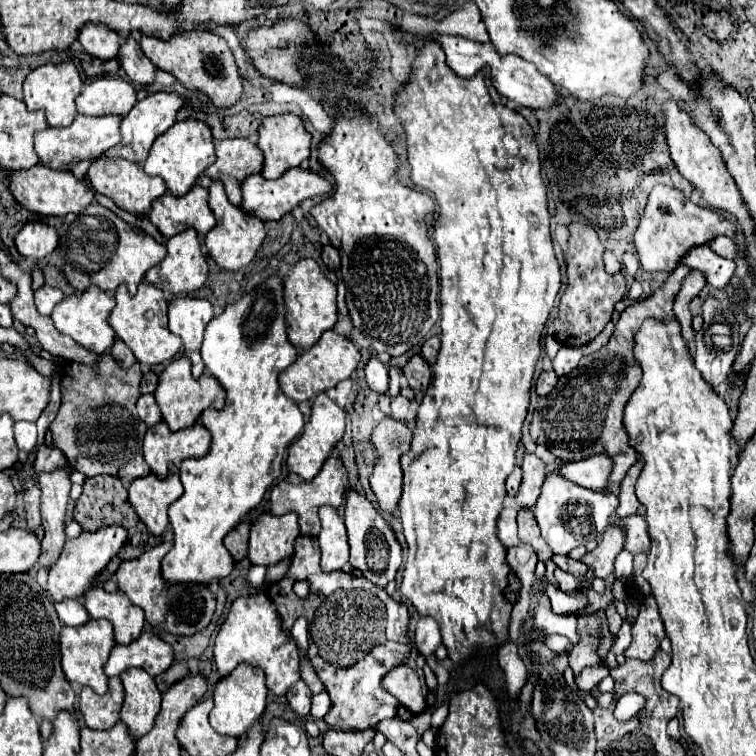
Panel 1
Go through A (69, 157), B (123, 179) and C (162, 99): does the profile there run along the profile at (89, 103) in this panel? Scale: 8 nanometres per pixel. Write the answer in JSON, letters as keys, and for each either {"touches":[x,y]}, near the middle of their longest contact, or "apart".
{"A":{"touches":[100,115]},"B":"apart","C":{"touches":[130,110]}}

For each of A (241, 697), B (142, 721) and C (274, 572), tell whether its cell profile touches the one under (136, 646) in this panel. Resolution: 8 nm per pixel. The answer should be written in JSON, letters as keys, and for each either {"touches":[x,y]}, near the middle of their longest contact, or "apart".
{"A":"apart","B":{"touches":[138,667]},"C":"apart"}

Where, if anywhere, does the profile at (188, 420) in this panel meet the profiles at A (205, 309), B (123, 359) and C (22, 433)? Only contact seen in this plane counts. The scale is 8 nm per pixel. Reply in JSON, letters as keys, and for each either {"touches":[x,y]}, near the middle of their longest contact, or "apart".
{"A":{"touches":[191,368]},"B":"apart","C":"apart"}

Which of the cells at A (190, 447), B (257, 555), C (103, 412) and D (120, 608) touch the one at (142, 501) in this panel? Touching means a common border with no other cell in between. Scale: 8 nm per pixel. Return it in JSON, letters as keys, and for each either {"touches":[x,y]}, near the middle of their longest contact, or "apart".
{"A":{"touches":[159,477]},"B":"apart","C":{"touches":[138,477]},"D":"apart"}

